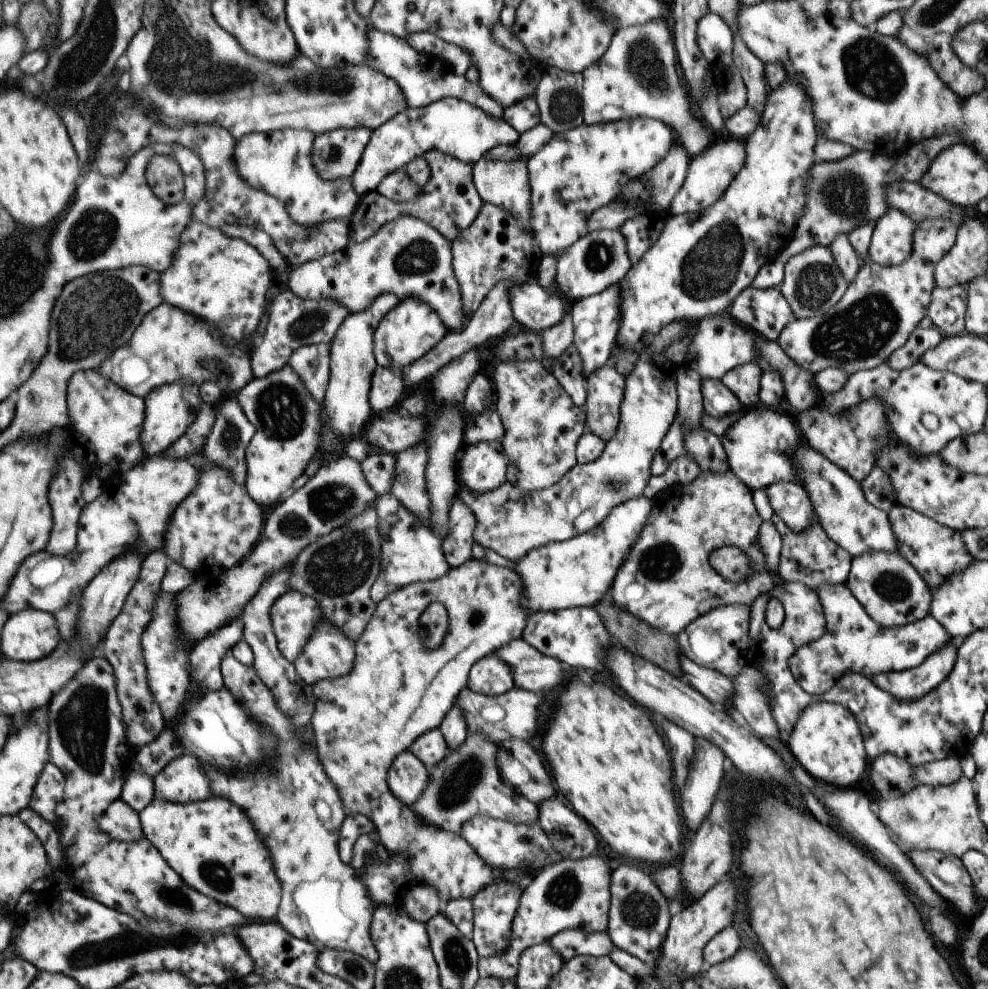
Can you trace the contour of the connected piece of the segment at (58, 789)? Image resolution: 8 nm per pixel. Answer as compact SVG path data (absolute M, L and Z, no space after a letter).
M47 762L38 775L30 795L28 809L37 814L47 825L53 826L55 832L58 824L54 810L62 800L64 777L50 762Z

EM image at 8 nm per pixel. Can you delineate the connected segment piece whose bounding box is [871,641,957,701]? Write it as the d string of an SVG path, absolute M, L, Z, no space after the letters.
M957 641L929 654L920 666L910 670L877 674L872 684L899 701L915 701L934 690L953 669Z

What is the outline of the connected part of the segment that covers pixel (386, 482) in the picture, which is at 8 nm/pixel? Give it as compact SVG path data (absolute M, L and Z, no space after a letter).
M371 451L359 464L364 482L376 496L390 494L390 482L394 474L393 455Z

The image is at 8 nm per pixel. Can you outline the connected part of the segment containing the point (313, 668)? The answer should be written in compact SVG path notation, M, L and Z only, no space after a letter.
M323 616L294 661L295 673L305 685L344 676L351 671L354 642L343 637Z

